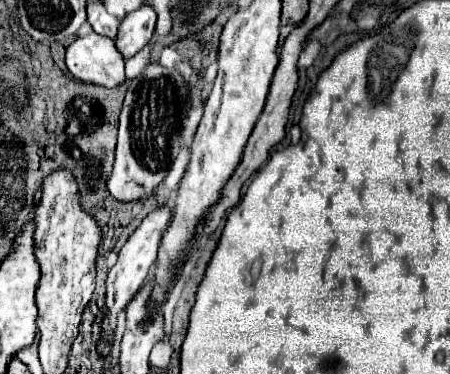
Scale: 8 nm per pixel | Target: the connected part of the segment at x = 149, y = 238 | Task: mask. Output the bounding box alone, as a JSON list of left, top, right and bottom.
[96,208,170,358]

